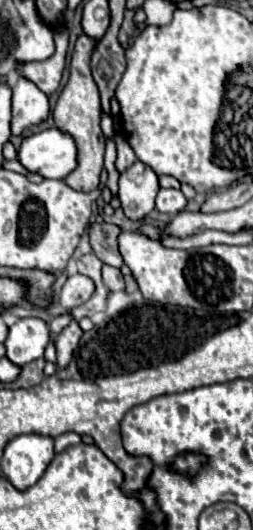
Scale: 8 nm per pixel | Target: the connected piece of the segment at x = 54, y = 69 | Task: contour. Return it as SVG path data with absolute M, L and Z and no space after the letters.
M64 26L54 30L54 42L56 42L56 52L48 60L24 64L18 68L18 74L32 80L48 96L60 86L60 80L62 80L64 58L68 48L68 30Z

